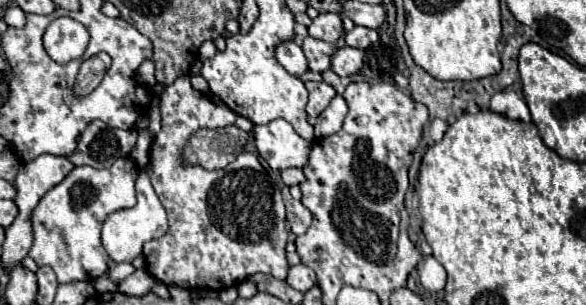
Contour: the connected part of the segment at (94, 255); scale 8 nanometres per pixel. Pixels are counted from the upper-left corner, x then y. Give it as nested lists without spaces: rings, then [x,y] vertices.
[[[120,158],[112,168],[74,168],[54,190],[48,190],[32,212],[34,244],[28,252],[38,266],[50,266],[60,284],[74,280],[96,280],[108,272],[108,254],[100,242],[100,228],[108,214],[136,204],[134,182],[138,166],[130,158]]]

